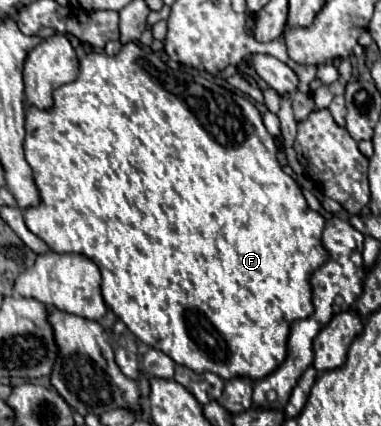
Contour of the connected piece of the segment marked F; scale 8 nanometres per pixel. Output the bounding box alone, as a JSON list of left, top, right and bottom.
[23,43,327,381]

